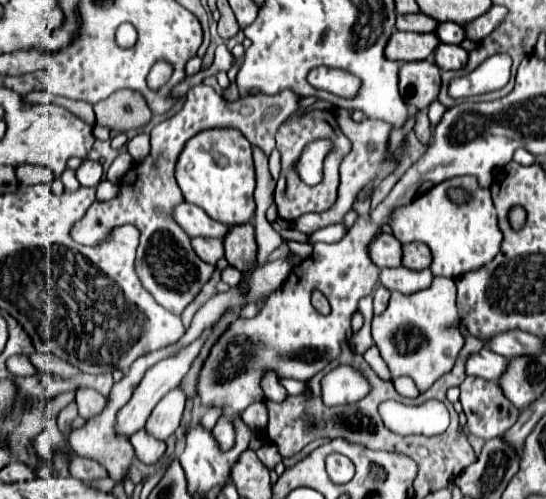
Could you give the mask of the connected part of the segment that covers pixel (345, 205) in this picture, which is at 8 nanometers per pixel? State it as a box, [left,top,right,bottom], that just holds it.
[294,108,394,234]

